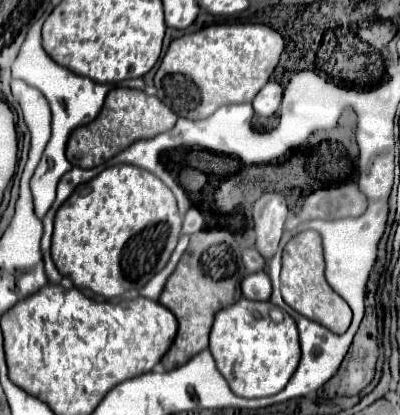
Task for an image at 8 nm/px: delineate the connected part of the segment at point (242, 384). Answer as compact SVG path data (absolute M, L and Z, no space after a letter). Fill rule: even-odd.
M239 299L215 315L209 337L209 351L217 361L217 369L227 379L231 391L239 397L275 395L287 385L293 371L297 369L301 351L295 321L283 313L283 321L275 323L269 317L271 309L271 301ZM253 311L259 311L261 317L255 319Z

